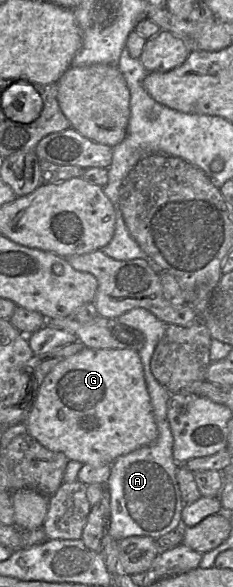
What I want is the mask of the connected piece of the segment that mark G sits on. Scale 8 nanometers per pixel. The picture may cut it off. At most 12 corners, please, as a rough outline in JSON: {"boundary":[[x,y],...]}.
{"boundary":[[92,349],[38,387],[27,433],[100,467],[158,436],[139,353]]}

